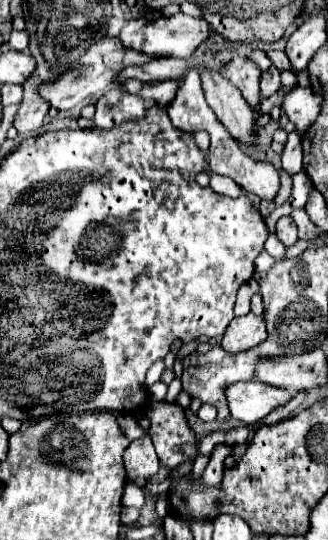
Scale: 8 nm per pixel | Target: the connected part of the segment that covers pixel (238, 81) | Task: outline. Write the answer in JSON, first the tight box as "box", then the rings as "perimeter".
{"box":[220,56,260,108],"perimeter":[[[237,56],[225,65],[220,74],[242,92],[250,108],[260,104],[260,70],[256,64]]]}

